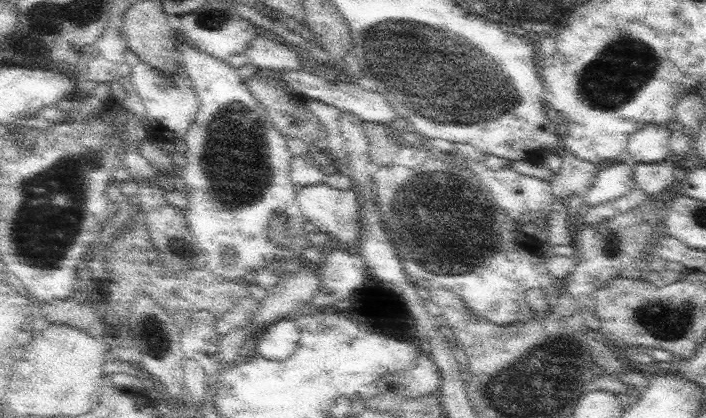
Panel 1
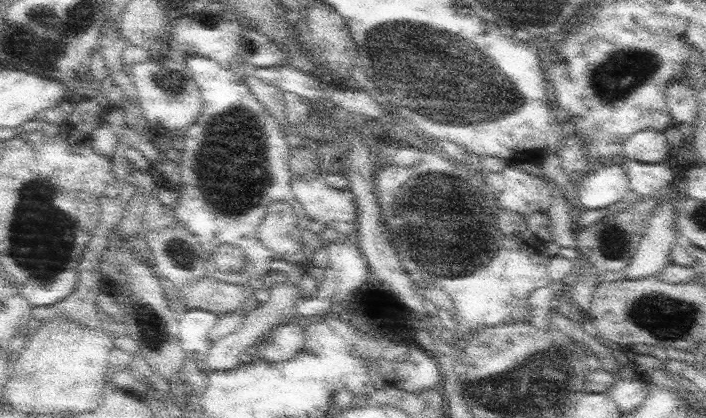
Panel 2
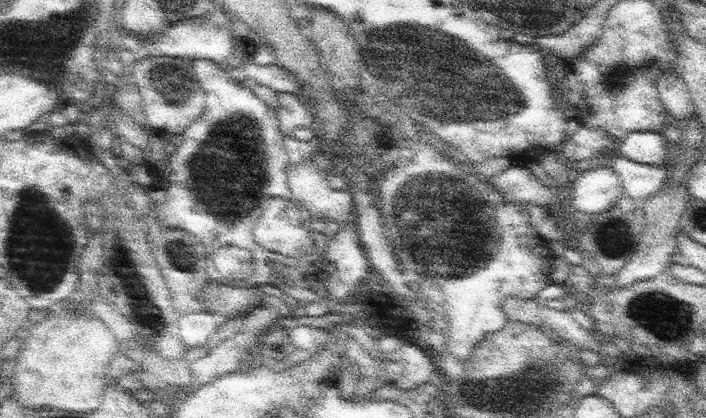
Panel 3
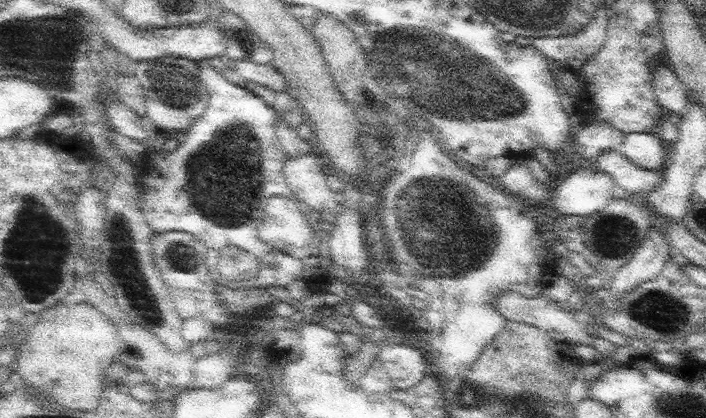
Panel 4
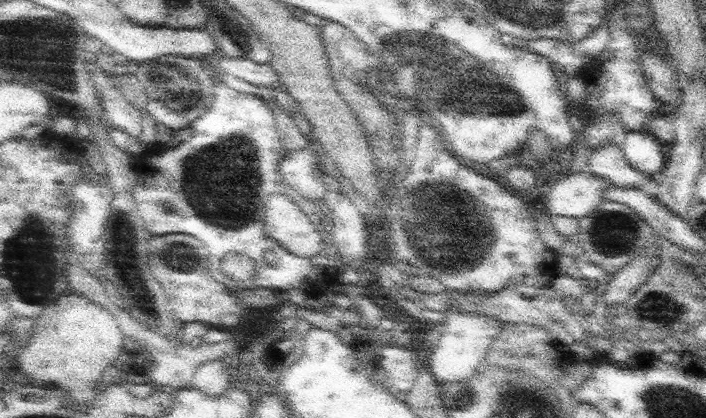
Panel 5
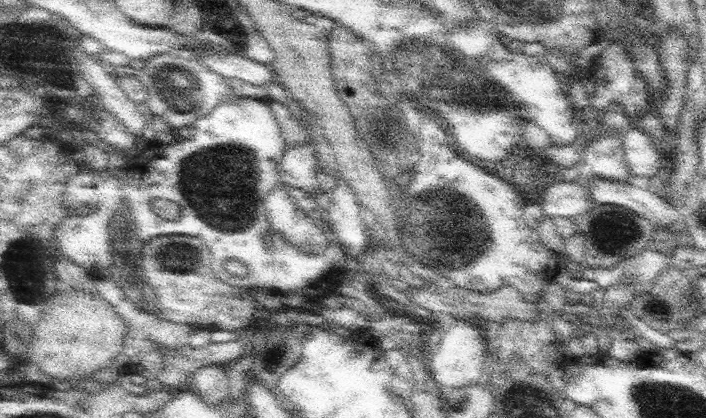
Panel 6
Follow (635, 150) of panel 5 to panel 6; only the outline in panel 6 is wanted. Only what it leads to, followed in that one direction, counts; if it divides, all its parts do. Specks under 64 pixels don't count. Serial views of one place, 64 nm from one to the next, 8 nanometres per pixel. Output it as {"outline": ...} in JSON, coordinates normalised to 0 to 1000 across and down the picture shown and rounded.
{"outline":[[[905,304],[887,318],[884,330],[885,380],[895,423],[925,423],[935,404],[939,378],[929,335]]]}

